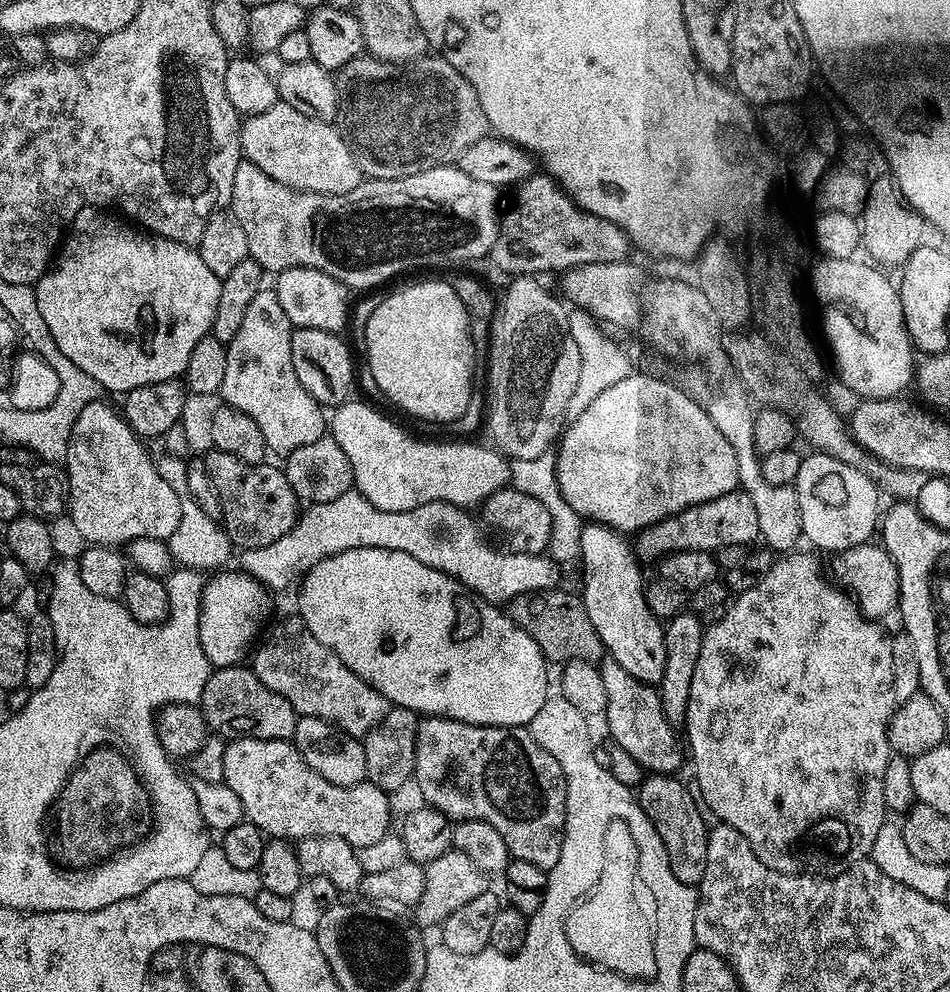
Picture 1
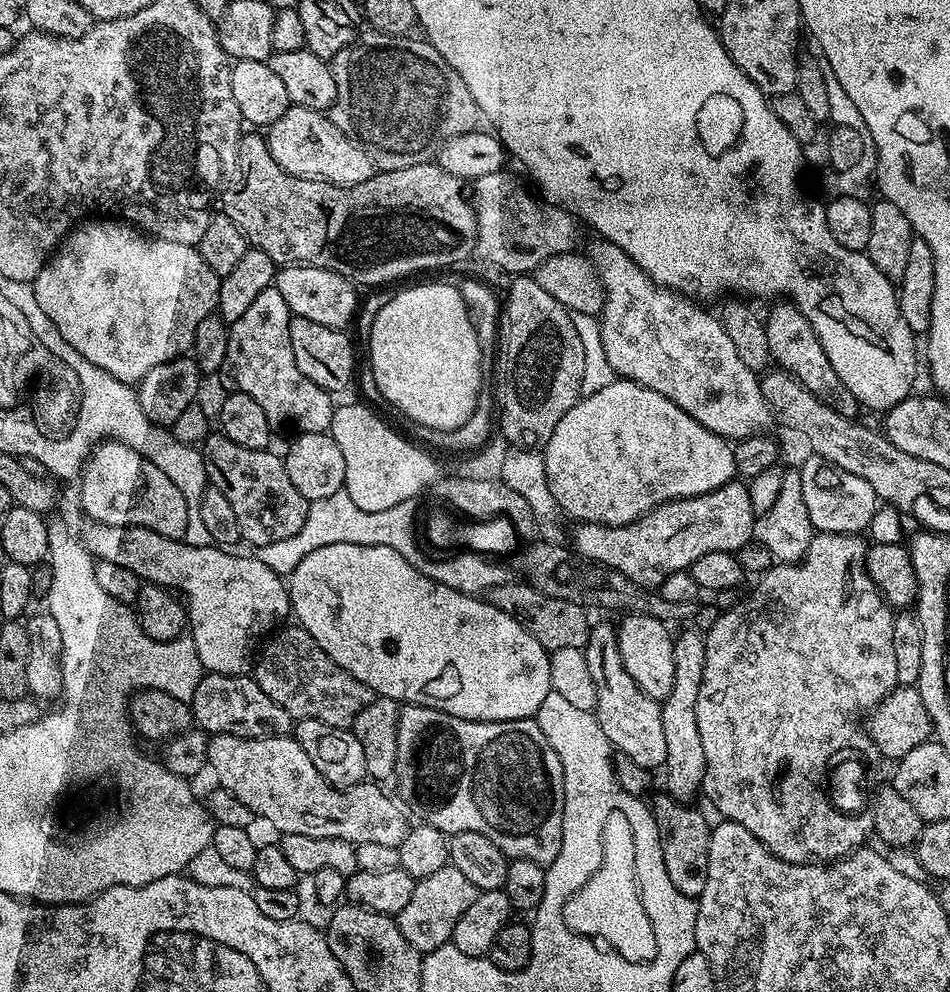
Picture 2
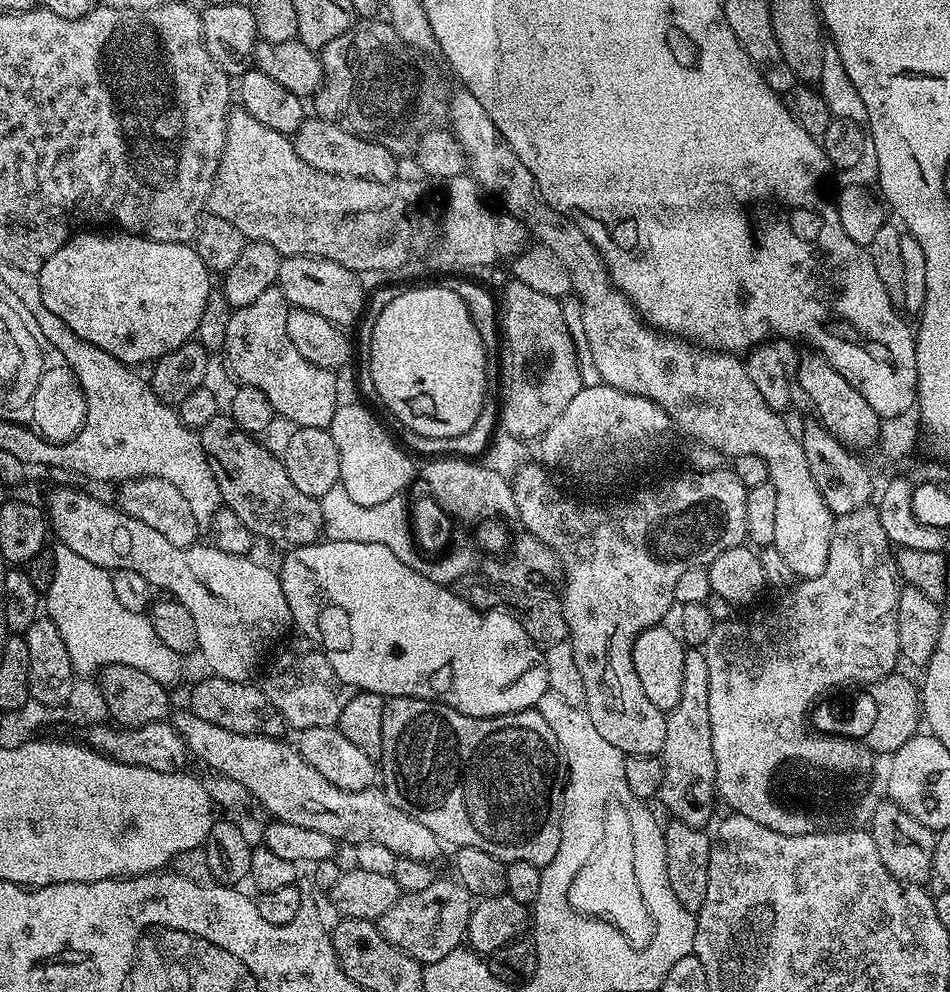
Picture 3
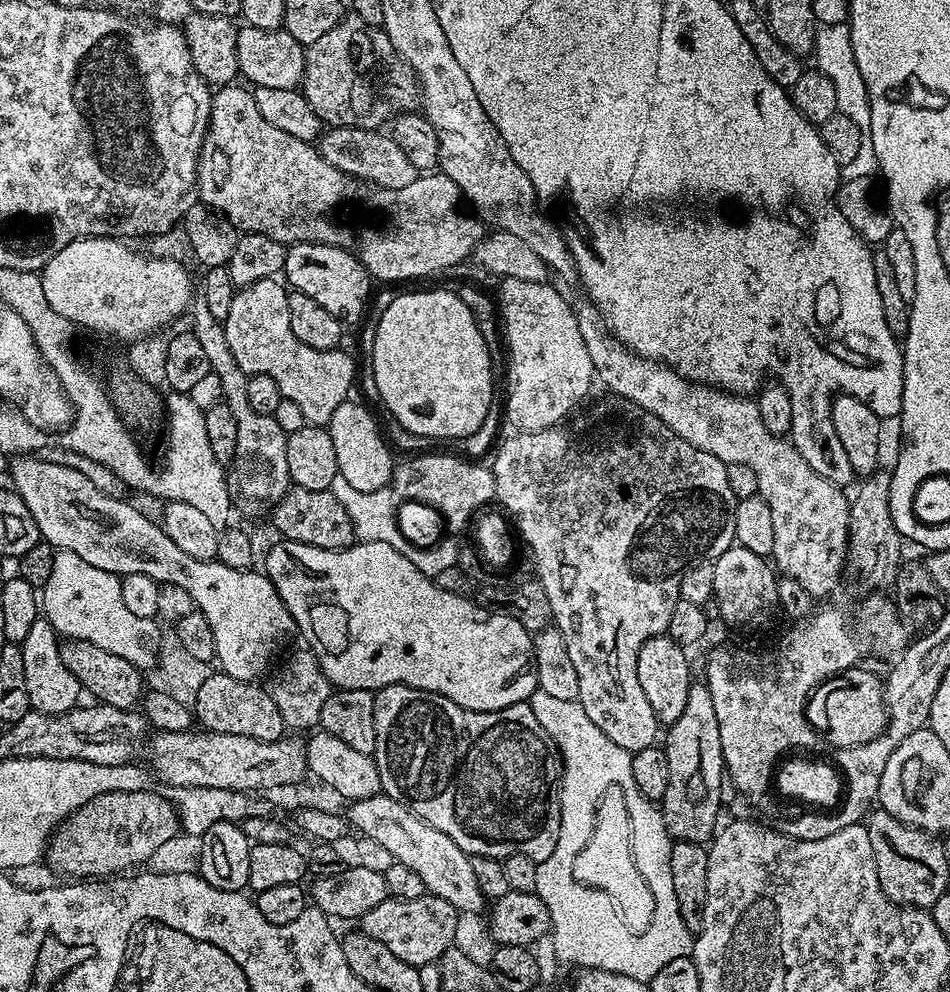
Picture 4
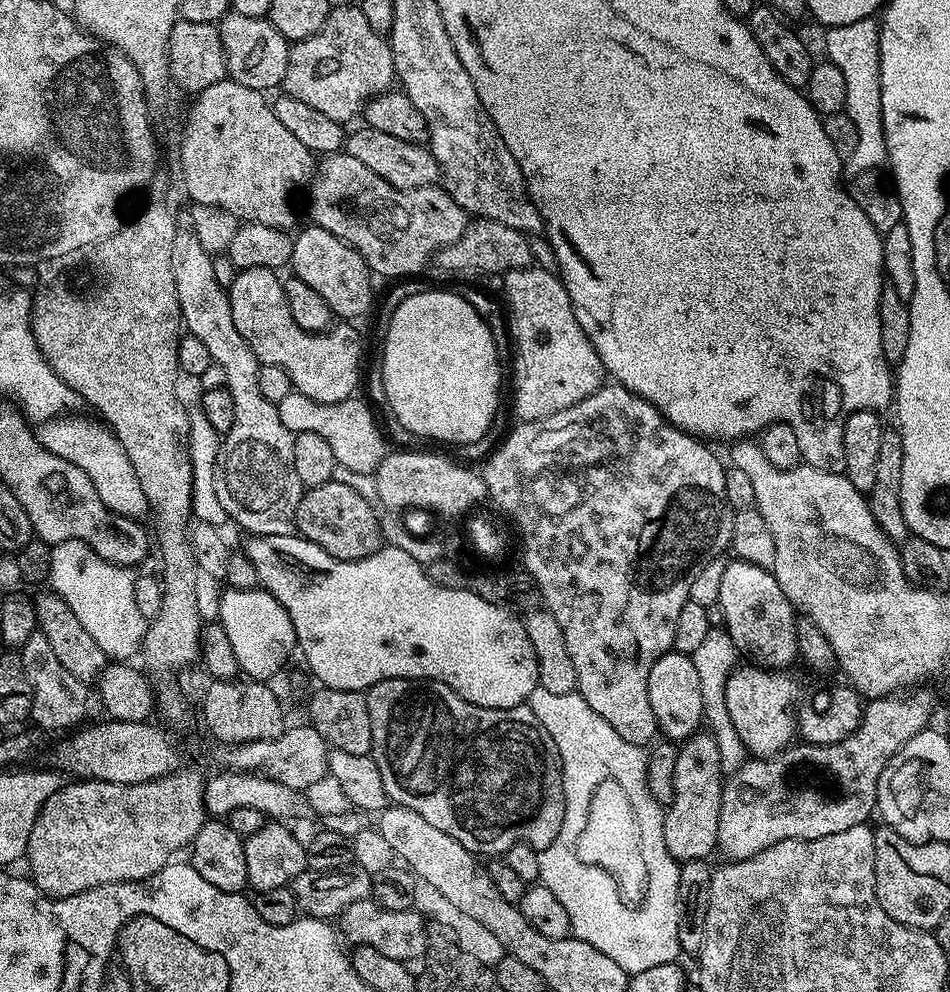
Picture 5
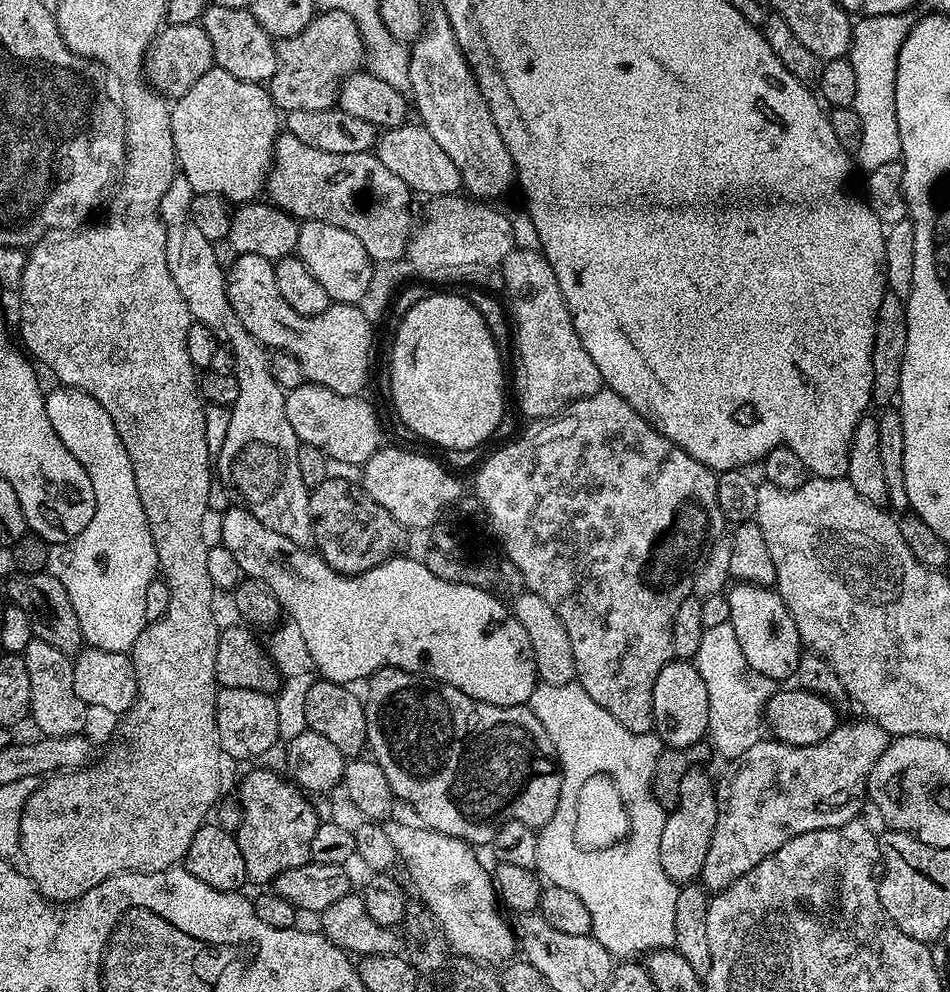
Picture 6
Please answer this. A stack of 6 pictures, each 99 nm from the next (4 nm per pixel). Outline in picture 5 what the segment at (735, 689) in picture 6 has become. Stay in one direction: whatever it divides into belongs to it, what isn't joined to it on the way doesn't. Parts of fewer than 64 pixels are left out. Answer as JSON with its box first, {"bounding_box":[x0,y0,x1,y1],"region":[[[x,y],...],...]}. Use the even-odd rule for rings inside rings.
{"bounding_box":[690,628,748,778],"region":[[[712,628],[707,632],[701,645],[690,655],[698,673],[698,680],[701,683],[704,720],[707,729],[718,745],[720,772],[727,778],[737,773],[748,758],[747,748],[738,738],[738,732],[734,730],[733,723],[730,722],[730,714],[726,710],[725,700],[725,684],[728,681],[729,674],[737,665],[738,653],[727,629]]]}

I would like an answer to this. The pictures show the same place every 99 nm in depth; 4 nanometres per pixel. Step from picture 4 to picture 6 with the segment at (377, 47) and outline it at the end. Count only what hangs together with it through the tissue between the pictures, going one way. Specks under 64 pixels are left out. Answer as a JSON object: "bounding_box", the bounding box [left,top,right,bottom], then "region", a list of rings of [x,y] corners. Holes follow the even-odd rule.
{"bounding_box":[266,10,366,114],"region":[[[342,10],[317,11],[316,17],[302,30],[302,34],[294,34],[294,38],[279,41],[276,49],[276,69],[266,87],[281,113],[287,114],[294,110],[303,112],[321,112],[327,108],[335,108],[338,104],[340,84],[352,72],[361,71],[366,60],[366,49],[362,34],[349,14],[342,14]]]}

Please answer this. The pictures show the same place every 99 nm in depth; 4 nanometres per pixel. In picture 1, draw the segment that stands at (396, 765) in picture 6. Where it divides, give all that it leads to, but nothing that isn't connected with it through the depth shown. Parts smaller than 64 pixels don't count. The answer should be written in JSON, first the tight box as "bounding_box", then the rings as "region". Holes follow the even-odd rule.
{"bounding_box":[414,716,566,869],"region":[[[424,716],[416,725],[416,771],[414,784],[420,787],[424,795],[423,803],[430,808],[437,808],[442,814],[446,814],[449,820],[477,820],[486,822],[502,834],[502,842],[506,842],[509,857],[534,862],[534,866],[542,869],[550,869],[554,862],[558,862],[558,854],[562,854],[562,842],[564,841],[564,827],[566,826],[566,782],[562,774],[562,766],[551,754],[546,754],[538,742],[534,742],[531,731],[527,727],[519,728],[495,728],[489,724],[467,724],[461,720],[447,720],[444,716]]]}

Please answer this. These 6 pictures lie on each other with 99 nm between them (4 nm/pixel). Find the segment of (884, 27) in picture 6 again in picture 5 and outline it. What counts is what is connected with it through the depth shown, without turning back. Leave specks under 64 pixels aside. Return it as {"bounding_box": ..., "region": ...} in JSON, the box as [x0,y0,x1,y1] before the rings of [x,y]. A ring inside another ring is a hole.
{"bounding_box":[823,18,888,177],"region":[[[869,18],[850,22],[850,26],[834,26],[823,33],[827,63],[838,66],[846,81],[844,111],[858,129],[858,146],[846,161],[849,177],[874,172],[885,167],[888,151],[882,126],[882,90],[880,89],[880,26]]]}

